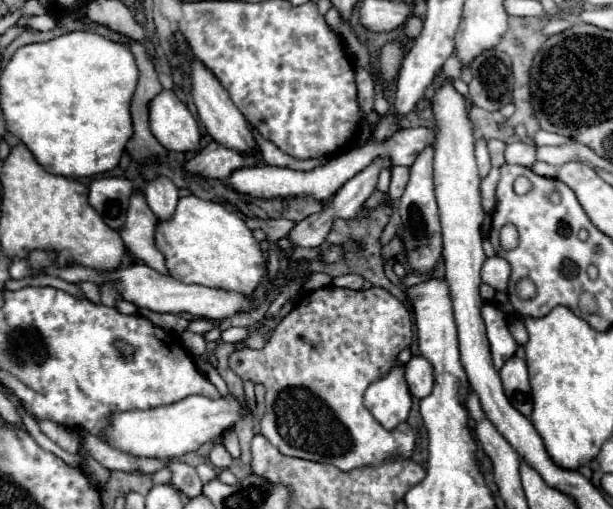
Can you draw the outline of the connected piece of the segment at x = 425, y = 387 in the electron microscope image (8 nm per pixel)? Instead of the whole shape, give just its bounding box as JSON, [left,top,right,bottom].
[406,356,434,398]

